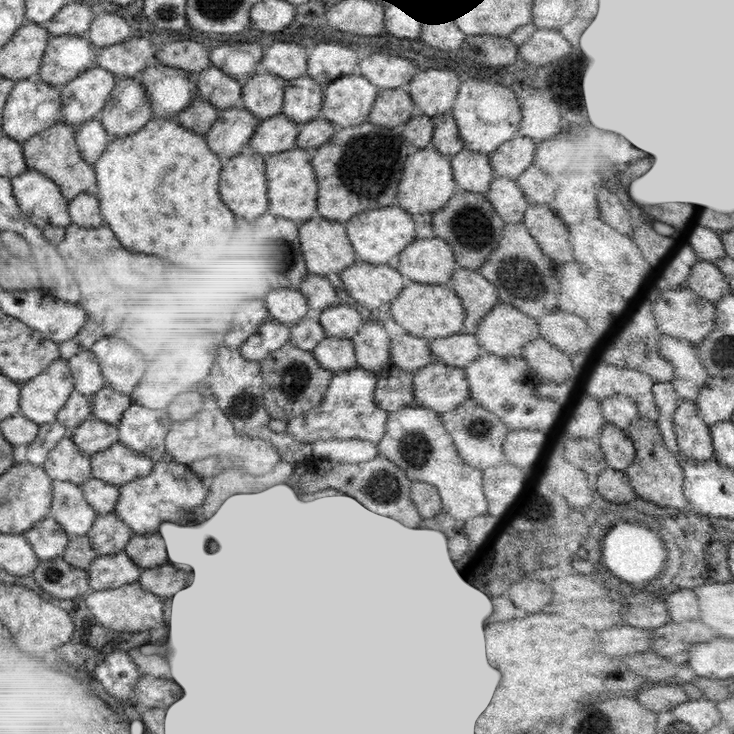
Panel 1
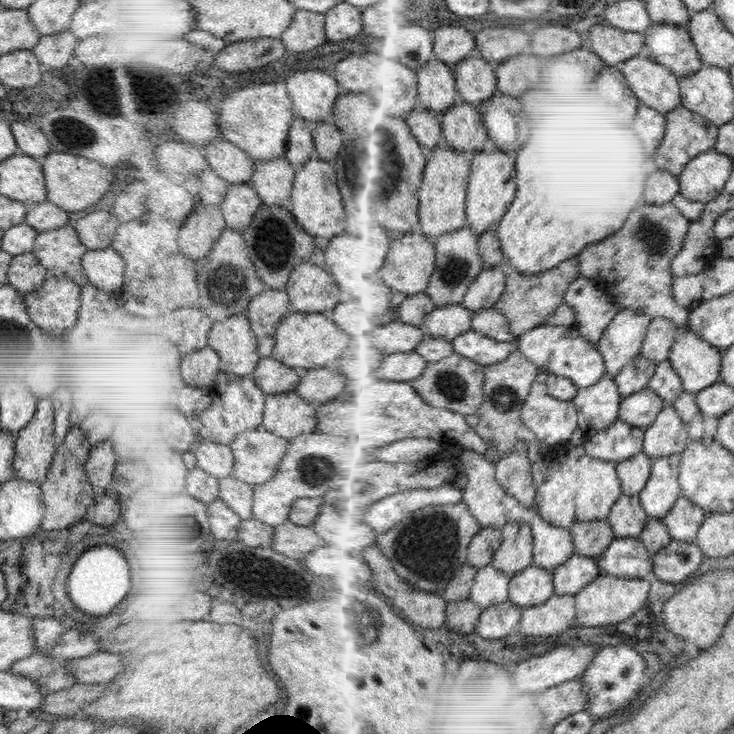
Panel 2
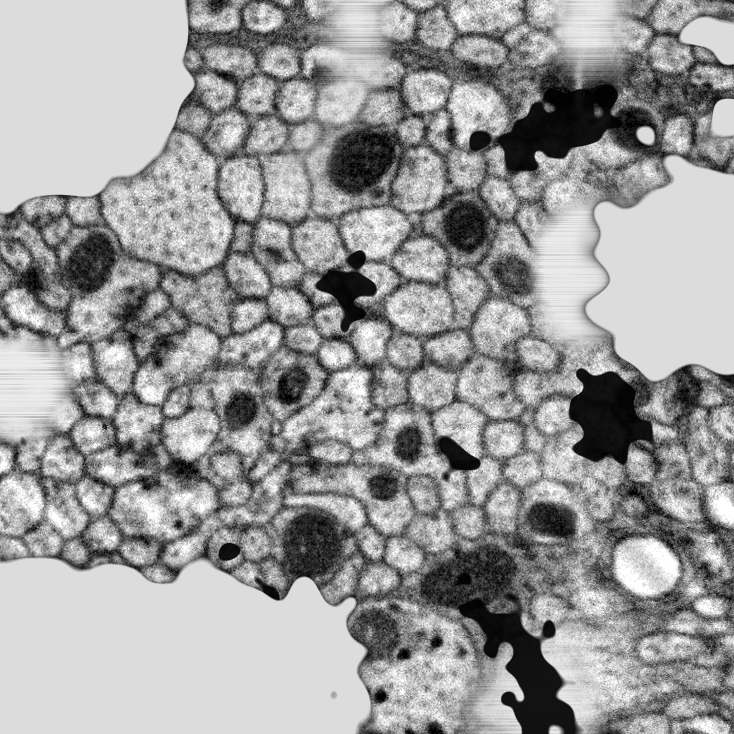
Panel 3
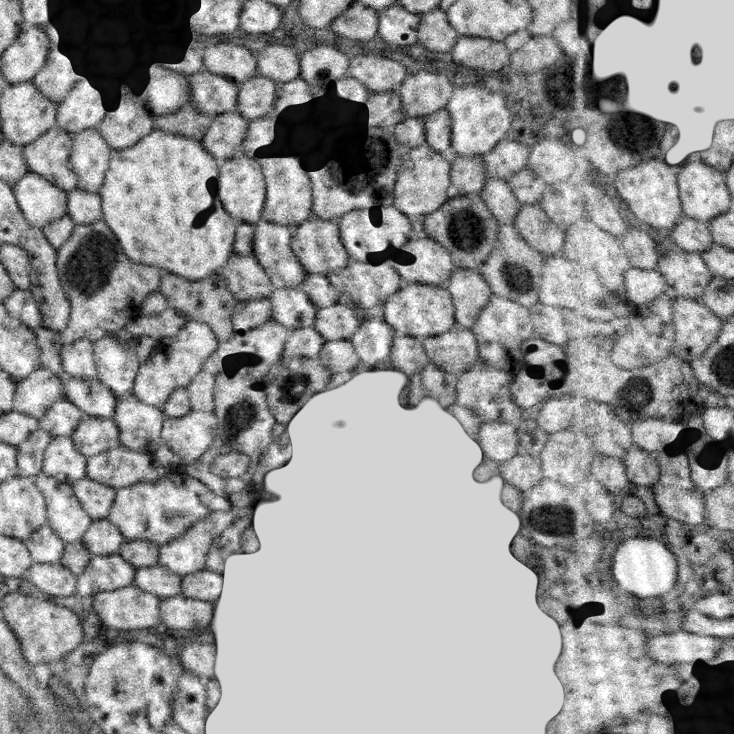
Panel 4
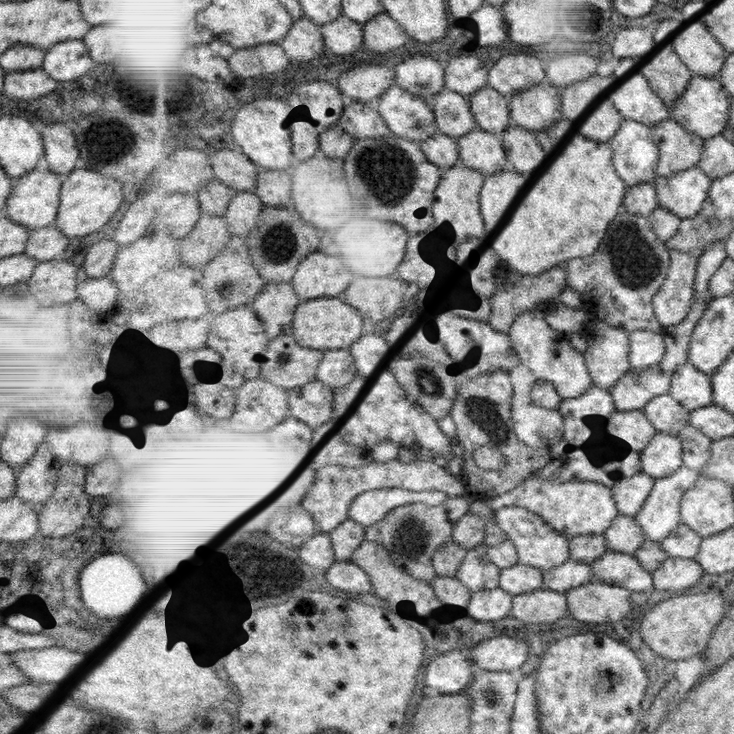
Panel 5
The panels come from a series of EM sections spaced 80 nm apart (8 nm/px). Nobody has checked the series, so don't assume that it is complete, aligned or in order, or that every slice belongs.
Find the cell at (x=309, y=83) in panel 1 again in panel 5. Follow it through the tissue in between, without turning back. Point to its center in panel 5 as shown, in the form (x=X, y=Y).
(x=454, y=114)

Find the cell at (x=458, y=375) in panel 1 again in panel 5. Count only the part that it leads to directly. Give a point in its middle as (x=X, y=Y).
(x=314, y=404)

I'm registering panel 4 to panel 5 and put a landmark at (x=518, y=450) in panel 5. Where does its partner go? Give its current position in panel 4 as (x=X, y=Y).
(x=207, y=457)

